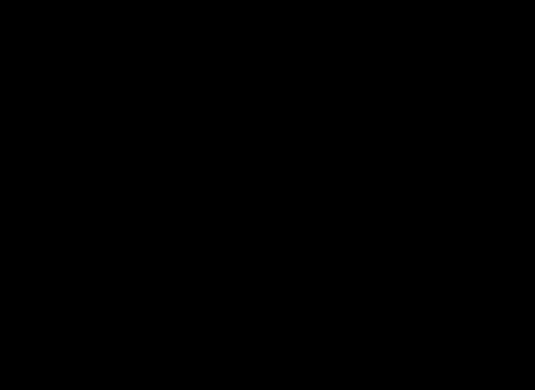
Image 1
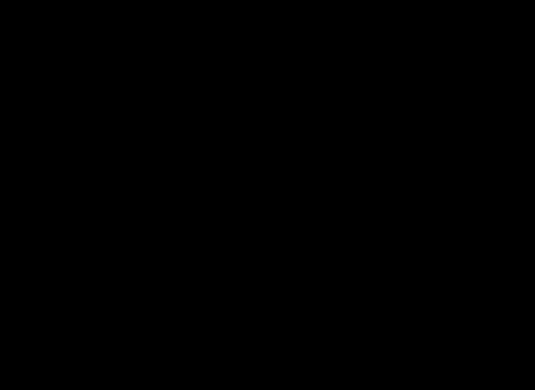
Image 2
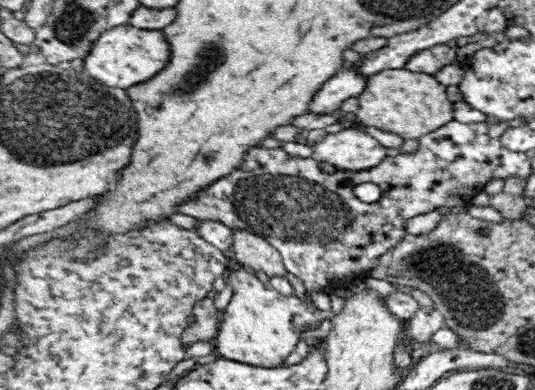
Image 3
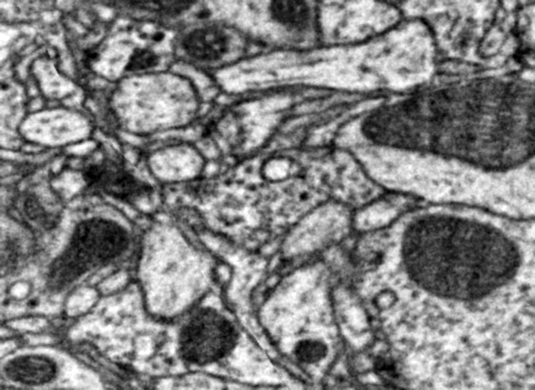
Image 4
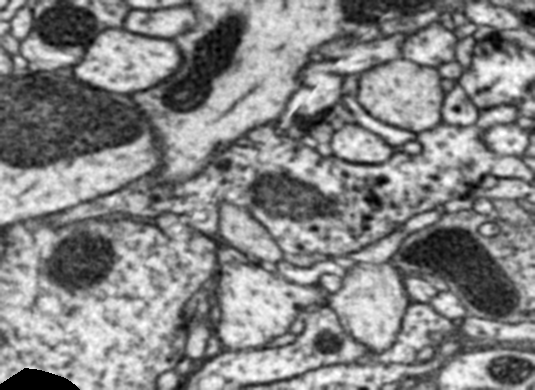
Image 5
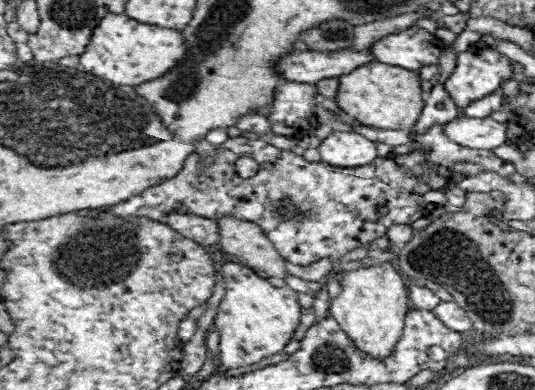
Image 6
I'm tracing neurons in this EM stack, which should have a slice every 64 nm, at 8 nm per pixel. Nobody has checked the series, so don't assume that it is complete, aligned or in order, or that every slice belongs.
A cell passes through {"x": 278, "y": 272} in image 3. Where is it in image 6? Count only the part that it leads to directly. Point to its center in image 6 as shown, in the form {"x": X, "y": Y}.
{"x": 246, "y": 241}

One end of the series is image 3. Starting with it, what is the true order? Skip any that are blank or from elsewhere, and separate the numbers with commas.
3, 5, 6, 4

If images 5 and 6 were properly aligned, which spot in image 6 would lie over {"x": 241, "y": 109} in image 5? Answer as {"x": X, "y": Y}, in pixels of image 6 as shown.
{"x": 237, "y": 100}

